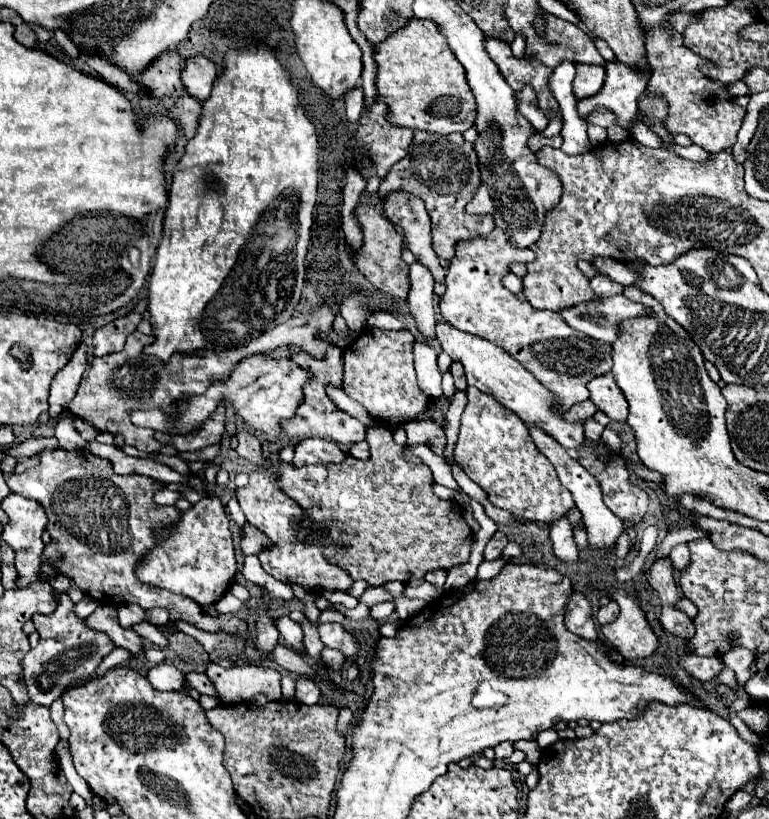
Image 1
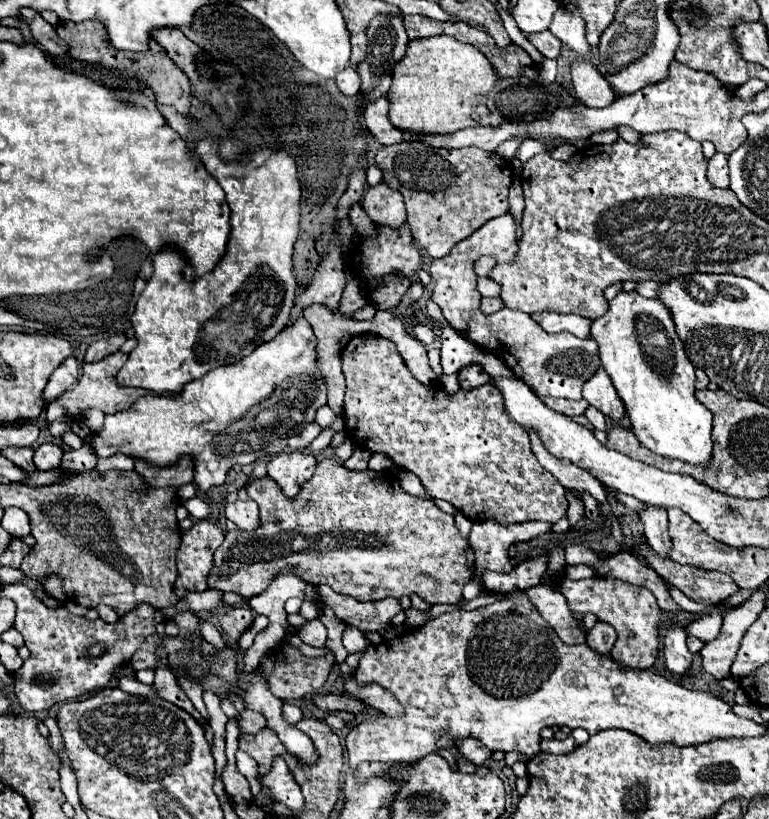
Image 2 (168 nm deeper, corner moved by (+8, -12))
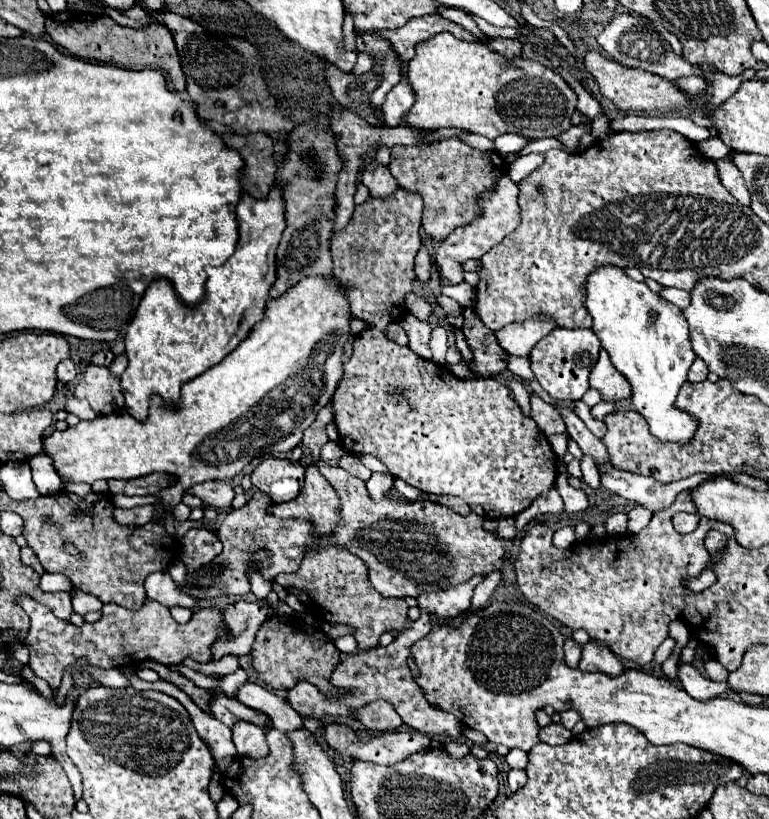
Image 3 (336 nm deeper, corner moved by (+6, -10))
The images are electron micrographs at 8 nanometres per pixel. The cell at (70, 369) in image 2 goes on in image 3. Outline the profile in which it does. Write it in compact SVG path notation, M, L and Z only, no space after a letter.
M68 358L68 360L62 360L60 364L58 364L58 380L60 382L64 382L64 384L68 384L68 382L72 382L76 378L76 366L74 366L74 362Z

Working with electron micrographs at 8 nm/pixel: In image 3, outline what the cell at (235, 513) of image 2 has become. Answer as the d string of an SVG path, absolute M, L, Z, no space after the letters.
M202 482L202 484L196 484L192 488L188 488L190 494L198 496L204 504L208 506L214 506L218 510L230 510L232 508L232 500L234 500L234 490L230 484L226 482Z

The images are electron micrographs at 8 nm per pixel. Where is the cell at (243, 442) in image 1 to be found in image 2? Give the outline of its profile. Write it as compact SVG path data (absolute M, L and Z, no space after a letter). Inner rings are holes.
M326 458L326 460L320 460L318 462L318 468L314 472L314 476L310 478L310 482L304 484L302 492L296 496L296 498L288 498L288 496L282 496L282 490L270 480L270 478L262 478L262 480L256 480L252 484L246 486L246 492L248 496L258 502L258 508L260 508L260 526L252 532L246 532L246 530L228 530L226 536L224 536L224 542L218 546L218 550L214 552L214 566L212 570L208 572L208 588L210 590L220 590L220 592L236 592L244 598L250 598L250 596L256 596L260 594L282 570L286 568L294 568L296 570L296 576L302 578L304 582L308 584L328 584L332 590L336 592L342 592L342 594L348 594L356 600L380 600L380 598L388 598L388 596L394 596L394 598L402 598L402 596L410 596L410 594L418 594L422 600L426 600L428 604L458 604L460 598L462 598L462 588L464 584L468 584L472 578L474 578L474 552L470 548L470 542L468 538L464 538L458 528L456 528L456 522L454 522L454 516L442 512L434 502L428 502L424 498L416 498L412 494L408 494L400 484L398 480L394 480L390 474L384 474L382 472L374 472L374 470L366 470L366 472L348 472L348 468L344 468L338 460L332 460L332 458ZM302 536L302 538L314 538L316 544L320 540L326 540L324 544L326 546L318 546L318 554L304 554L304 552L296 552L292 546L294 546L294 540Z

